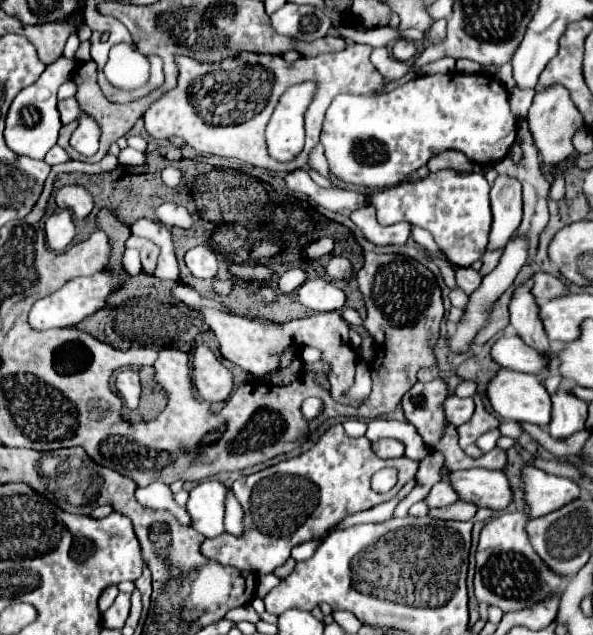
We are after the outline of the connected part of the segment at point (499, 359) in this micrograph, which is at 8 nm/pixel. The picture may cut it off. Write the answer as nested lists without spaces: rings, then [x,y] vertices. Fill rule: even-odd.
[[[503,335],[491,345],[491,359],[511,371],[541,373],[541,353],[533,353],[517,335]]]

